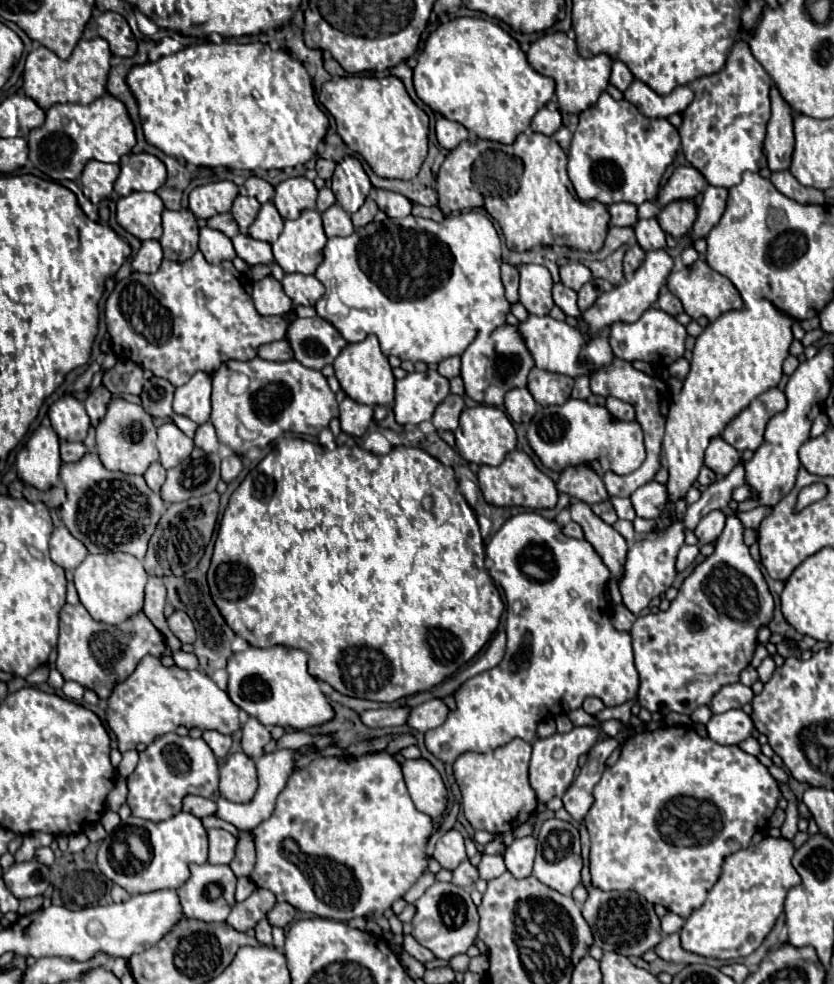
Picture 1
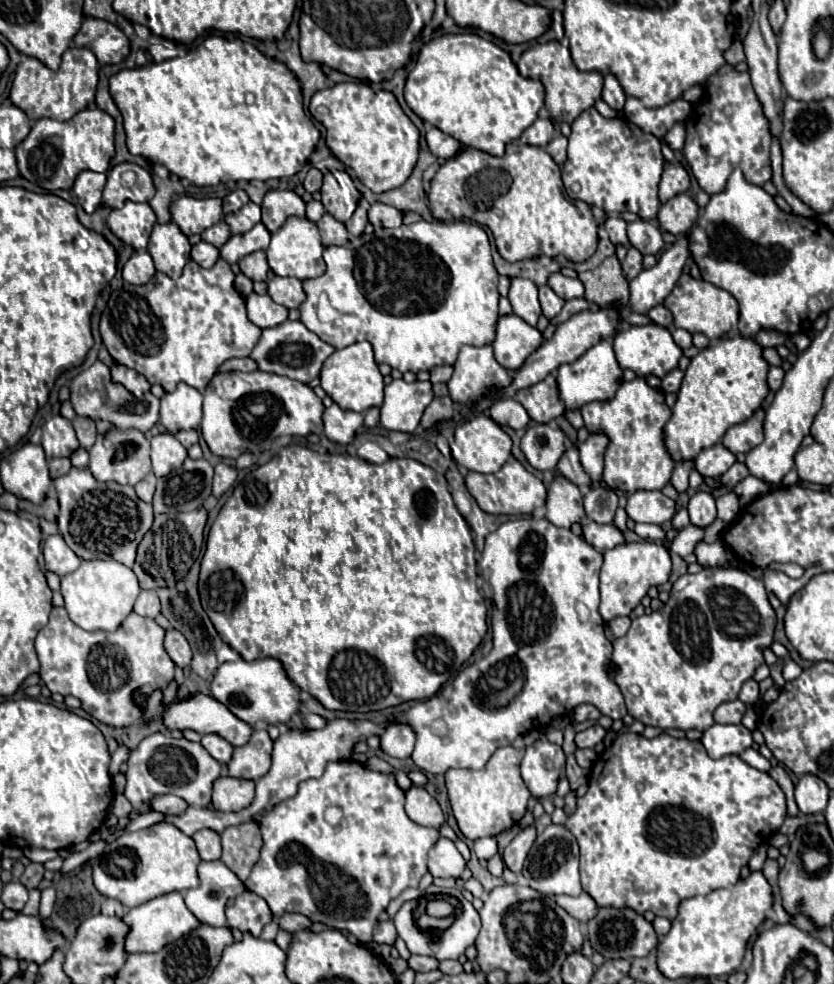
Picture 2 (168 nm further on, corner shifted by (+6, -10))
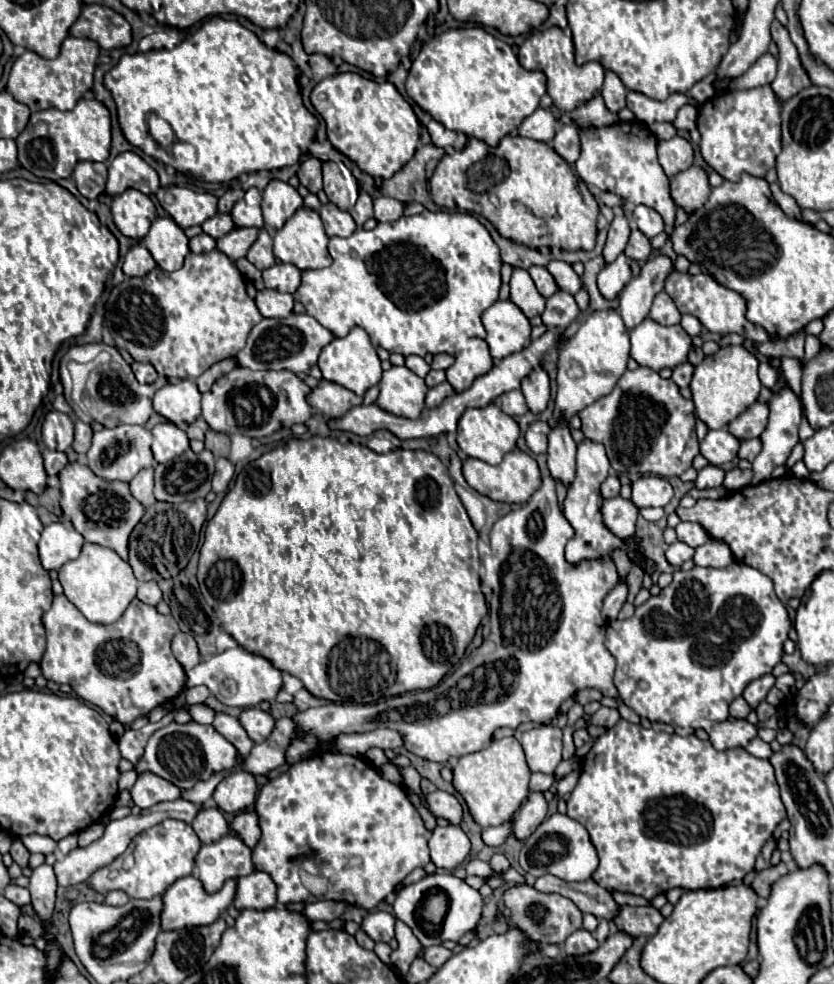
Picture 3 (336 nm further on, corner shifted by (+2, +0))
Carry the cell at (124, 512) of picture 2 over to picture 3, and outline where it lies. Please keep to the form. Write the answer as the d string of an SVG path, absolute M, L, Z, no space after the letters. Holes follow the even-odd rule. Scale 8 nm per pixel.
M79 461L69 463L59 473L61 481L61 509L85 541L113 549L123 561L127 559L127 541L133 525L141 519L143 505L129 497L129 485L121 481L105 481L97 477L87 465Z

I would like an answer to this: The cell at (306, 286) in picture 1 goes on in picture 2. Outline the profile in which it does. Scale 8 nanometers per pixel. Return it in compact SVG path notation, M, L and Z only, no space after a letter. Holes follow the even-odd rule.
M273 277L271 281L267 281L267 293L275 303L287 309L297 309L307 297L301 287L301 281L291 277Z

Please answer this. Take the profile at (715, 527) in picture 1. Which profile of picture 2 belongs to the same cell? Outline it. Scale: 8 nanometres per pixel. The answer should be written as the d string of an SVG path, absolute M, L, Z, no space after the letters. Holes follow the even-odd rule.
M697 491L691 501L689 501L689 517L691 523L705 529L709 527L715 519L717 519L717 511L715 511L715 499L711 497L711 493L707 491Z

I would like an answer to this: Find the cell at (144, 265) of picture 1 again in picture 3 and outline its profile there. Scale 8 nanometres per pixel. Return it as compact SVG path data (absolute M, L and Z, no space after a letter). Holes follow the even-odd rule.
M139 243L139 245L133 245L129 249L129 253L125 255L125 261L123 261L123 273L127 277L145 277L153 267L155 267L155 259L151 257L151 253Z

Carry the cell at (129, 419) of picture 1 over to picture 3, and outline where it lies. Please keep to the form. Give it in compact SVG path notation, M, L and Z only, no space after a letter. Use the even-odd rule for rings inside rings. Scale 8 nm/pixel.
M119 425L115 429L101 429L93 433L91 449L87 451L89 469L107 481L131 481L141 469L155 467L155 459L151 453L153 435L141 425Z

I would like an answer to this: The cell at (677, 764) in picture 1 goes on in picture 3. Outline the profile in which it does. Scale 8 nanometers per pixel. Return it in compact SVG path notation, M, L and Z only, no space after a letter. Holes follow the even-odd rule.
M621 719L615 727L607 729L603 735L599 735L589 749L589 753L581 761L581 775L579 783L573 789L569 801L567 801L567 815L581 825L591 835L591 841L599 853L599 867L593 873L593 881L605 887L607 891L625 891L633 895L641 895L645 899L653 899L659 893L667 893L675 887L685 887L685 889L705 889L705 887L721 887L723 883L731 881L741 881L755 865L757 855L761 853L763 845L767 839L773 835L777 825L785 819L785 807L781 803L781 795L777 789L777 781L773 777L773 767L765 759L757 759L745 749L727 749L727 751L717 751L709 741L701 741L695 735L689 737L679 737L675 733L657 733L653 729L645 729L641 725L633 725L625 719Z

